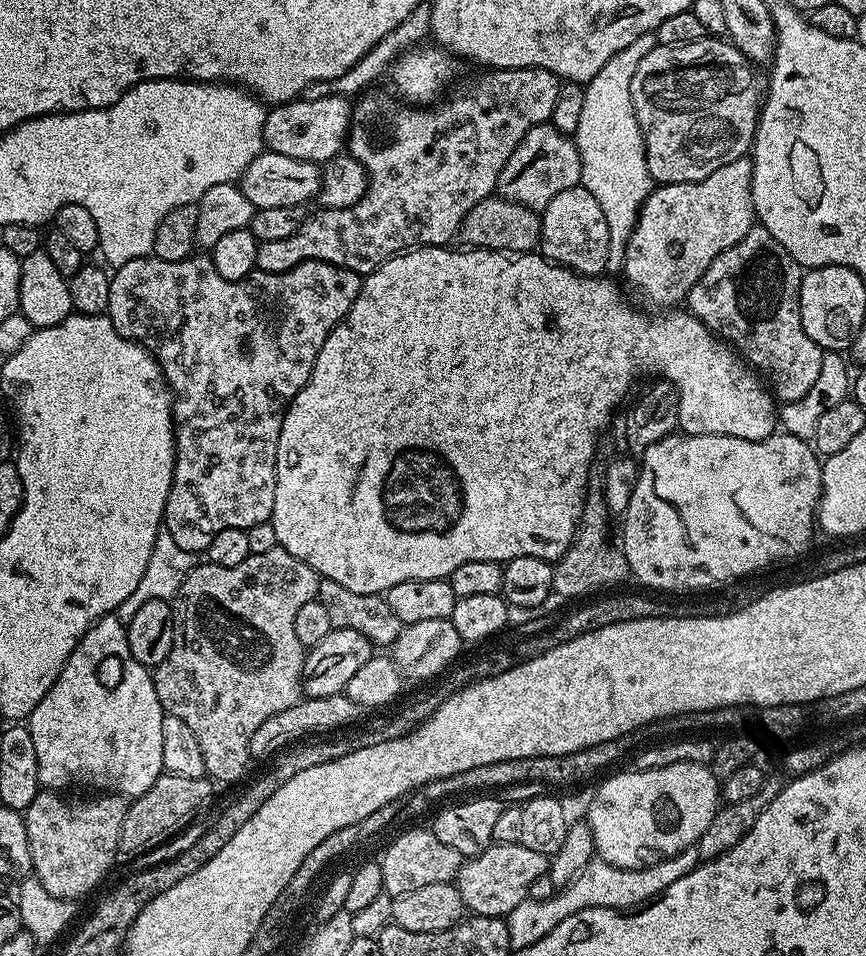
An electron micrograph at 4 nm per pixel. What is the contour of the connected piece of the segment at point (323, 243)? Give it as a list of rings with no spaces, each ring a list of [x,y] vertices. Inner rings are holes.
[[[498,68],[495,70],[484,70],[481,73],[481,76],[469,88],[464,88],[461,92],[454,93],[449,100],[444,100],[441,104],[436,102],[431,106],[425,107],[423,109],[425,112],[415,112],[417,110],[415,107],[409,106],[404,102],[399,104],[398,101],[391,100],[386,93],[376,92],[377,90],[361,95],[352,108],[352,123],[348,130],[346,148],[355,160],[362,162],[362,166],[368,172],[368,189],[366,194],[361,200],[354,202],[354,206],[349,208],[320,208],[316,210],[313,216],[312,213],[305,215],[302,226],[298,226],[298,231],[290,234],[290,238],[282,238],[278,242],[260,242],[258,258],[256,259],[257,269],[270,274],[282,274],[286,270],[290,270],[307,260],[321,260],[322,262],[330,262],[343,268],[349,268],[352,272],[367,274],[373,272],[382,262],[386,262],[390,257],[405,250],[411,250],[417,246],[447,245],[449,243],[448,239],[451,236],[453,239],[459,233],[460,224],[466,218],[468,211],[474,206],[478,206],[478,202],[482,202],[482,198],[491,196],[496,192],[498,174],[502,174],[502,166],[506,166],[506,158],[510,158],[510,154],[514,154],[518,142],[522,142],[522,138],[526,138],[526,134],[534,126],[547,124],[551,121],[552,111],[554,110],[554,98],[558,98],[558,90],[562,83],[560,77],[555,76],[550,70],[545,68]]]

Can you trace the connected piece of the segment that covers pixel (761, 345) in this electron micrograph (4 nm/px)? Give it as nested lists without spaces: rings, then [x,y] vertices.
[[[753,226],[741,240],[730,250],[722,250],[714,262],[702,274],[702,278],[693,288],[688,291],[686,297],[687,311],[697,316],[704,325],[708,327],[719,339],[727,342],[735,348],[749,365],[766,381],[773,397],[777,401],[789,404],[818,379],[818,370],[822,370],[822,358],[825,349],[819,348],[810,337],[806,330],[802,330],[802,314],[800,313],[800,277],[802,269],[794,258],[770,234],[770,230],[759,226]]]

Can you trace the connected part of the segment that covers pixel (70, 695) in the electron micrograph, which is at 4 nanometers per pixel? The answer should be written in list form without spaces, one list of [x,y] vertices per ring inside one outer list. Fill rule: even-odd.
[[[119,615],[103,616],[74,646],[62,674],[46,690],[46,698],[34,706],[26,727],[34,738],[38,754],[38,778],[48,790],[64,790],[67,784],[97,784],[108,794],[135,798],[146,794],[159,776],[165,775],[162,762],[162,722],[165,718],[152,672],[130,654],[128,629]]]

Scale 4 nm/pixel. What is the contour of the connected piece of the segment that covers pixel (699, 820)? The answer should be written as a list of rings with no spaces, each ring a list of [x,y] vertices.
[[[674,762],[670,766],[662,766],[654,770],[642,770],[637,772],[629,770],[629,772],[620,772],[617,776],[612,776],[609,780],[604,780],[600,784],[600,789],[592,796],[592,805],[588,808],[588,817],[586,823],[592,832],[592,847],[595,855],[601,860],[605,860],[608,864],[613,864],[616,868],[638,868],[641,867],[642,860],[640,856],[644,856],[647,852],[657,852],[655,855],[660,858],[676,856],[682,850],[699,845],[702,834],[706,834],[706,826],[710,826],[710,822],[714,822],[714,814],[716,809],[722,804],[722,784],[716,780],[712,773],[711,767],[698,762]]]

